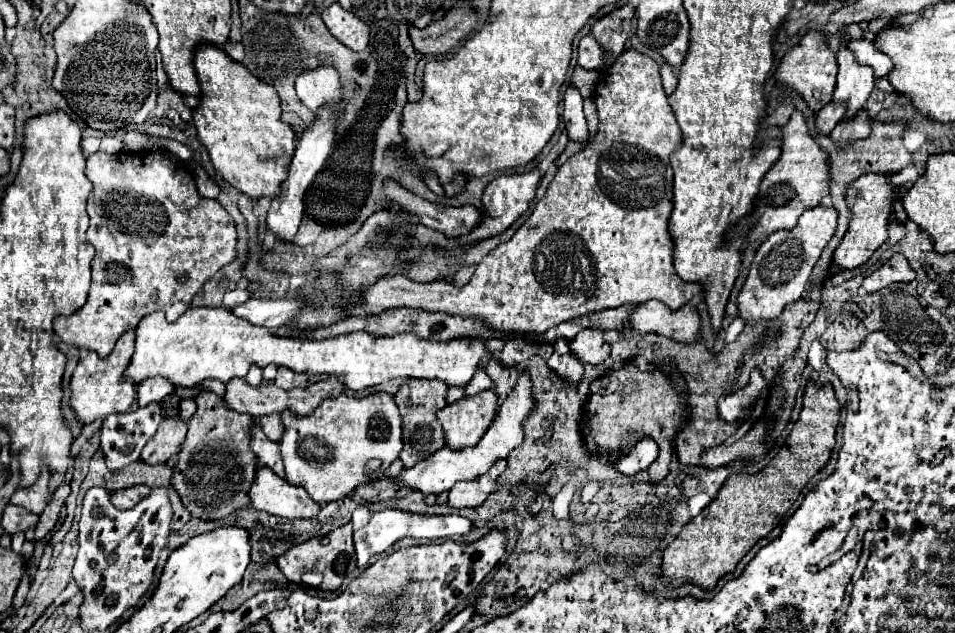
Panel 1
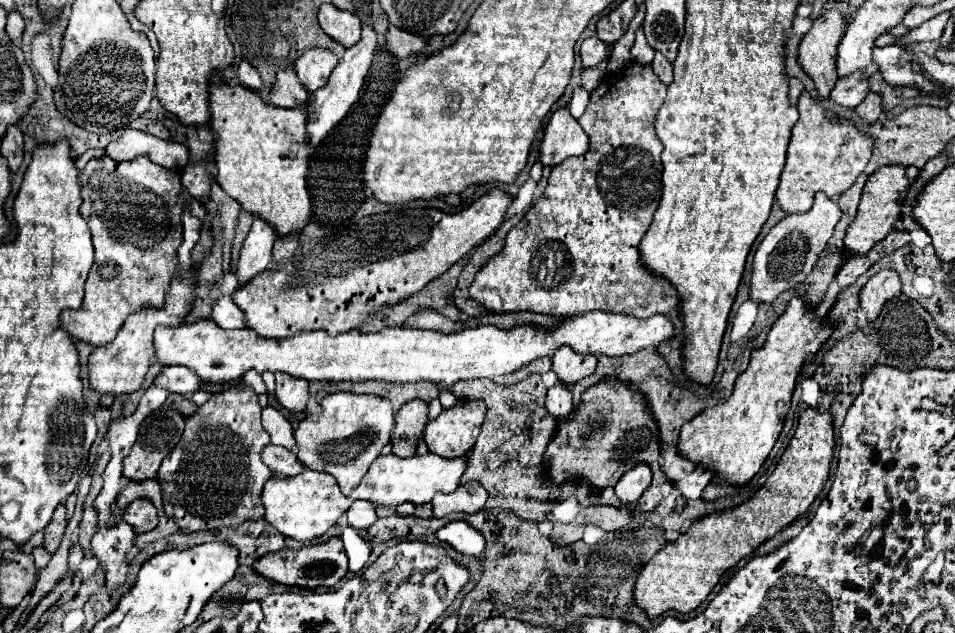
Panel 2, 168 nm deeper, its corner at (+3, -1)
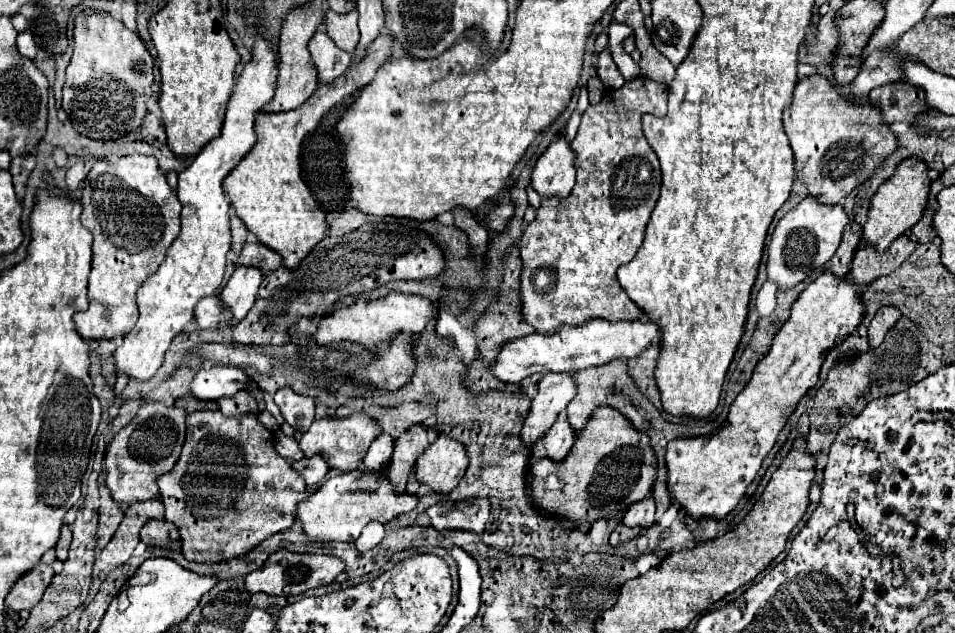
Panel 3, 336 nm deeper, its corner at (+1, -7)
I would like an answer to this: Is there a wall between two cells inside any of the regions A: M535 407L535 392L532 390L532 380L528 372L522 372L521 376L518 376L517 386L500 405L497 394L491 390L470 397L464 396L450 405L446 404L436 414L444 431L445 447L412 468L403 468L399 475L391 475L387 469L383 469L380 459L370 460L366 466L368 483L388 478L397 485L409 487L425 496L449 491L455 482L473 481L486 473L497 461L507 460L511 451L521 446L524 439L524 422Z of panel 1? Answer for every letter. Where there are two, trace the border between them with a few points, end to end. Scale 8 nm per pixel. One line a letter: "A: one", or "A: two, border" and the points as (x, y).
A: two, border (499, 405), (494, 419), (474, 445), (459, 449), (445, 447)

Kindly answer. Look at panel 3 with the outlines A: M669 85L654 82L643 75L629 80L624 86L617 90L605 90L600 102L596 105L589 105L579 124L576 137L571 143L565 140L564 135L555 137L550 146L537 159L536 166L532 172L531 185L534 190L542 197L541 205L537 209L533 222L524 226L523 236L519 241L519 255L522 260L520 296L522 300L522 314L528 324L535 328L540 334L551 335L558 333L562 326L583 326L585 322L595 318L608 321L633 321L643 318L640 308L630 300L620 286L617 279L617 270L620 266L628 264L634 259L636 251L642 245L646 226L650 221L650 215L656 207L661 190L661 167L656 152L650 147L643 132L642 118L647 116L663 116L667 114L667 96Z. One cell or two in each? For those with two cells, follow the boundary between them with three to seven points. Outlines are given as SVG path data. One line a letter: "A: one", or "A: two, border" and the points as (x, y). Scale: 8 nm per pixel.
A: two, border (571, 143), (575, 155), (574, 185), (561, 200), (555, 196), (542, 199)

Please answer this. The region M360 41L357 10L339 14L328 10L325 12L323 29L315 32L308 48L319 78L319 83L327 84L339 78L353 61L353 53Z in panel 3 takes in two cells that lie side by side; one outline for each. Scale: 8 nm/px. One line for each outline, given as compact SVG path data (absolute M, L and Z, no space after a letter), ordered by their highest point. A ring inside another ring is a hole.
M329 9L325 12L323 30L336 46L353 55L360 41L357 10L339 14Z
M323 29L315 32L310 39L309 52L319 78L319 83L327 84L339 78L350 66L353 55L334 44Z

